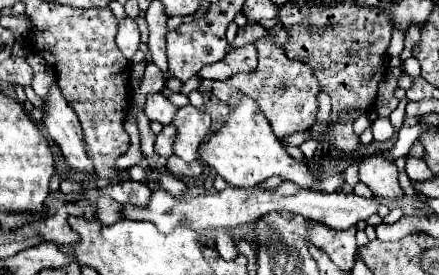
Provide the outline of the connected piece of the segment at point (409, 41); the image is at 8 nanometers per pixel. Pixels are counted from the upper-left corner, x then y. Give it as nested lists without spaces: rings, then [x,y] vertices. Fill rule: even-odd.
[[[412,23],[408,29],[406,29],[406,37],[404,37],[404,49],[400,53],[400,61],[408,59],[412,55],[412,47],[418,45],[420,41],[420,27],[416,23]]]

